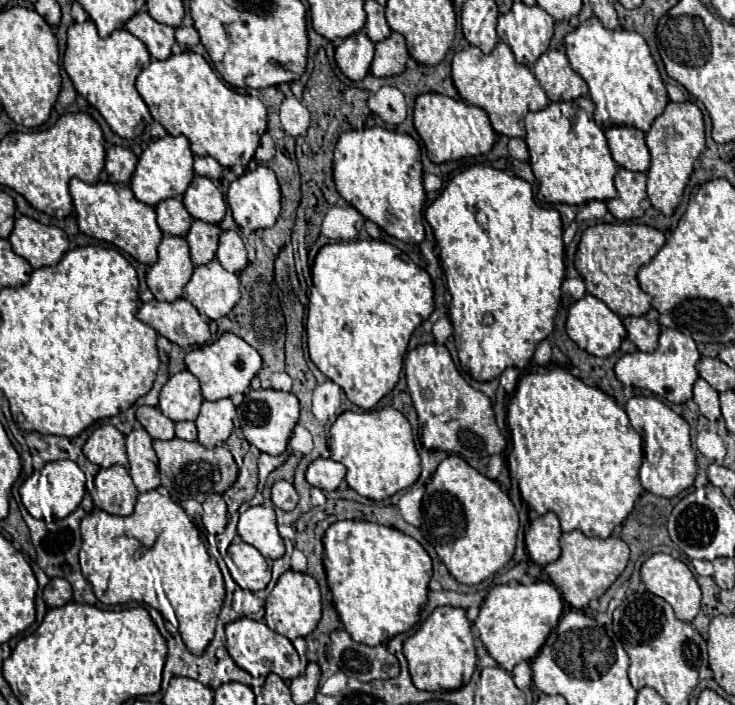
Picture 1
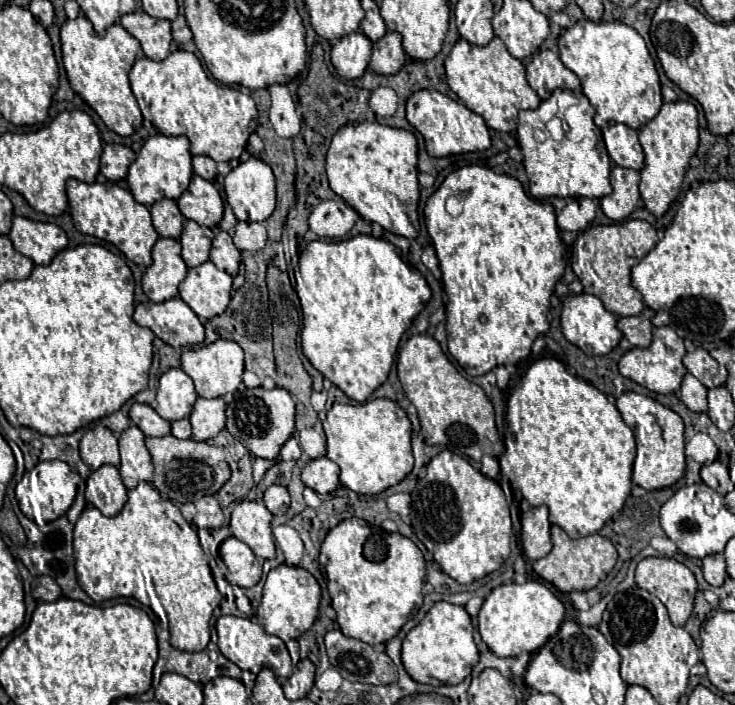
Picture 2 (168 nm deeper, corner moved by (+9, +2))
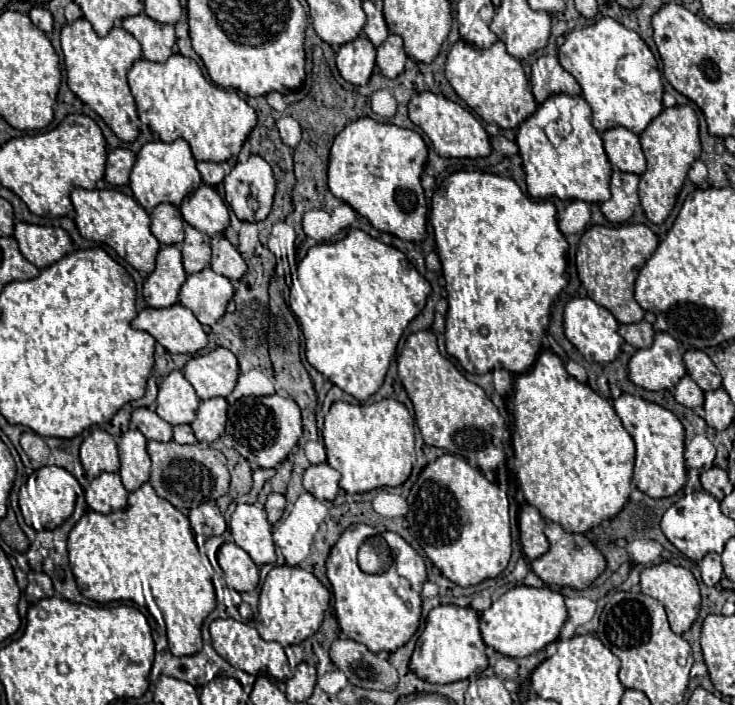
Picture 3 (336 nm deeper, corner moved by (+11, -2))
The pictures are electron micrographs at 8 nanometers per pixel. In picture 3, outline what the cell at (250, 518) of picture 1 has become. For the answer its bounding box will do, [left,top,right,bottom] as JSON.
[229,504,275,566]

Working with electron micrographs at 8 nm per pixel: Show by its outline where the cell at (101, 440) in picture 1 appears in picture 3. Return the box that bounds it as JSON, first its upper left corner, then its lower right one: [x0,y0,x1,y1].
[81,430,119,480]

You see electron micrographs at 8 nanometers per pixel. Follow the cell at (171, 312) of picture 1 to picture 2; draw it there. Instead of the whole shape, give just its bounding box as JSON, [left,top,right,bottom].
[133,298,205,348]

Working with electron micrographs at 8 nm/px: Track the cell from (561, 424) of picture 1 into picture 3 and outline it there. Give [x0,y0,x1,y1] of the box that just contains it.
[511,352,635,534]

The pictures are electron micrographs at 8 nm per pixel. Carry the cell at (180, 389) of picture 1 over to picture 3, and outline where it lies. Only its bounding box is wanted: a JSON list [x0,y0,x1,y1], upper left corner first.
[157,370,199,426]

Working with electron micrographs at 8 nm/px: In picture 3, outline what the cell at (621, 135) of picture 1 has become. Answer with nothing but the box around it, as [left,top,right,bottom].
[601,128,645,174]

